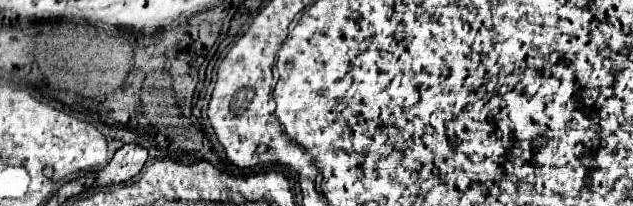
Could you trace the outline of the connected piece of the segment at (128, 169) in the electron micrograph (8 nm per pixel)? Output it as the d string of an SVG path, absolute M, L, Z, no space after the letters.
M125 144L115 152L113 160L103 170L99 170L99 184L109 186L131 180L141 172L145 160L147 160L147 150L143 146Z

